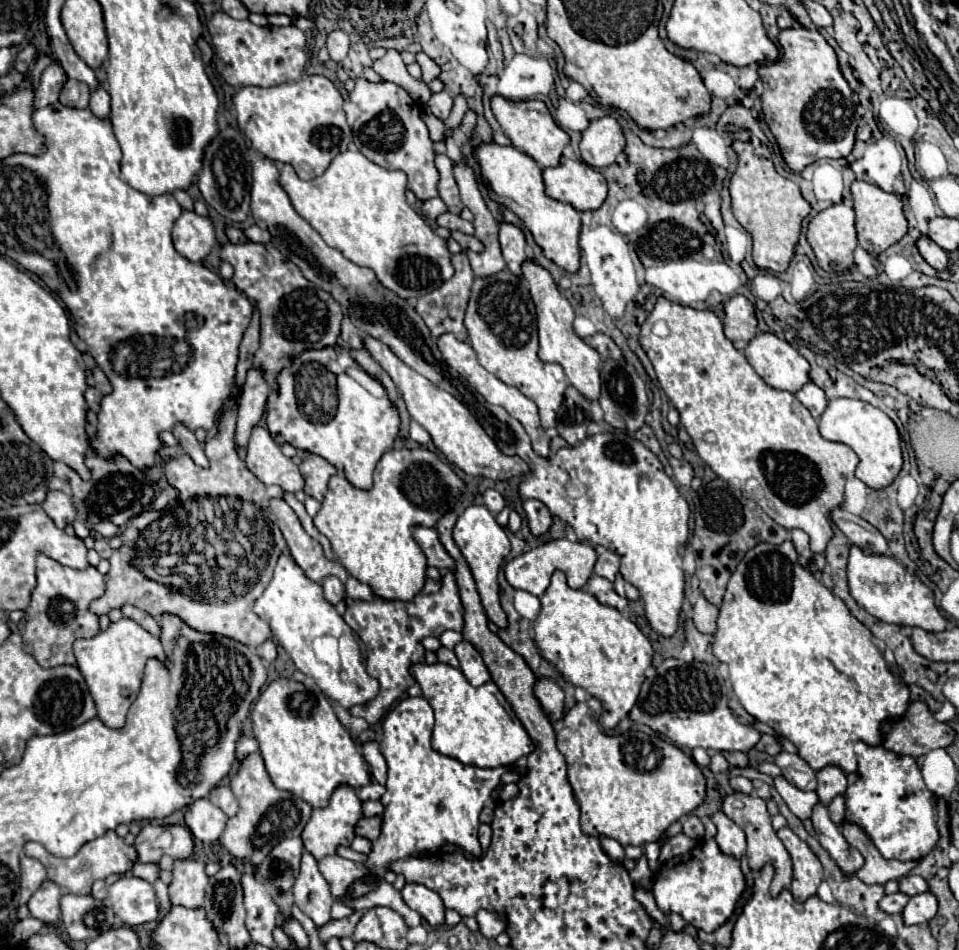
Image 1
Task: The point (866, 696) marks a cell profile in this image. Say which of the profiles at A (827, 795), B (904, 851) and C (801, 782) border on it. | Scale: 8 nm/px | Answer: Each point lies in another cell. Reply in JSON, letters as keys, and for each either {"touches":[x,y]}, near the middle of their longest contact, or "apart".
{"A":{"touches":[834,765]},"B":{"touches":[855,753]},"C":{"touches":[806,762]}}

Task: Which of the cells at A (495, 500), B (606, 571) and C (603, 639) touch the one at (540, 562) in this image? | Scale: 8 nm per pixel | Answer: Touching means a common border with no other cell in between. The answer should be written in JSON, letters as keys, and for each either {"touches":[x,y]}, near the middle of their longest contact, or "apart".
{"A":"apart","B":{"touches":[595,563]},"C":{"touches":[565,578]}}

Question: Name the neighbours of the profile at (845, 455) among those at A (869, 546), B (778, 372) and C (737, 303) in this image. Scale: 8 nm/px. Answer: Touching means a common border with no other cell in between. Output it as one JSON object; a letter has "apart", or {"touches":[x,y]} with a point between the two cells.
{"A":{"touches":[831,511]},"B":{"touches":[762,377]},"C":{"touches":[728,338]}}

